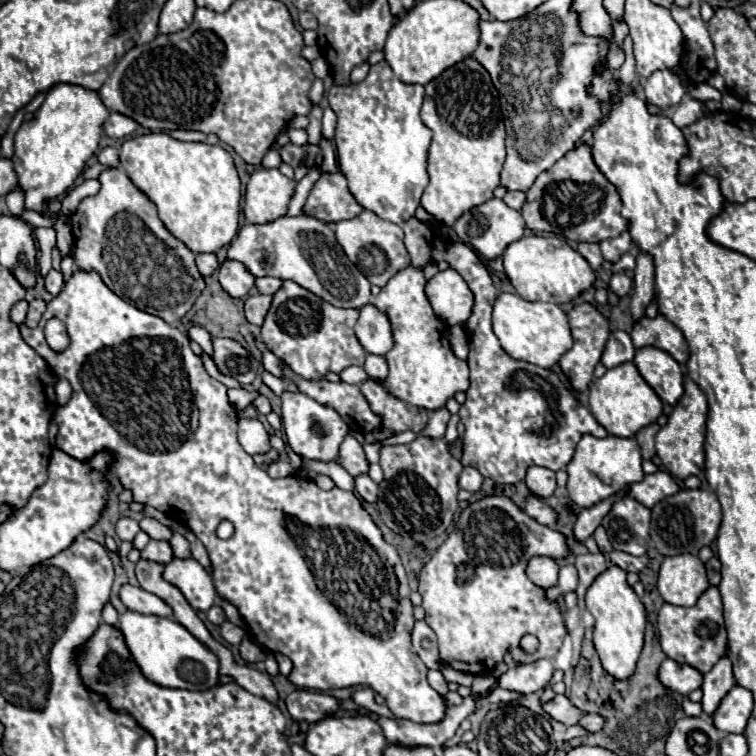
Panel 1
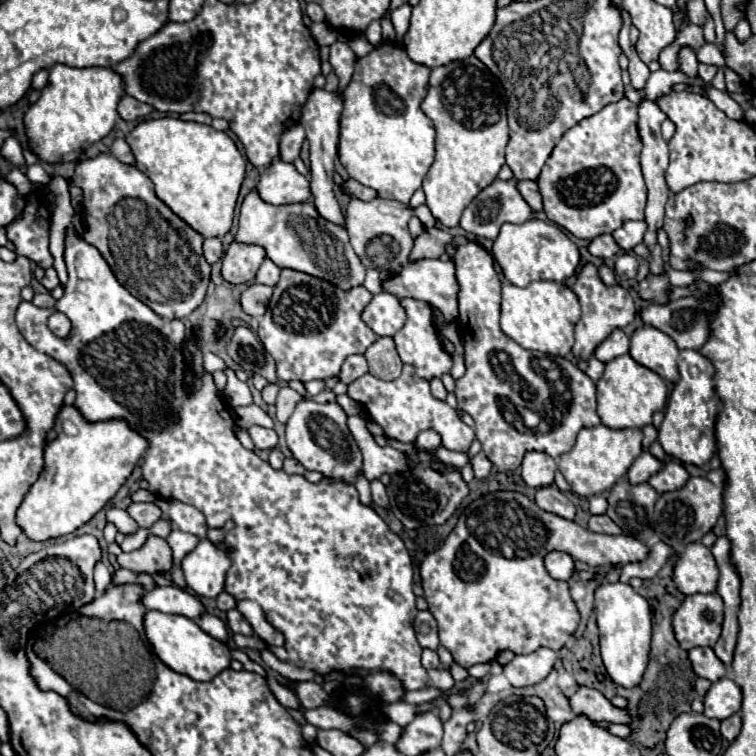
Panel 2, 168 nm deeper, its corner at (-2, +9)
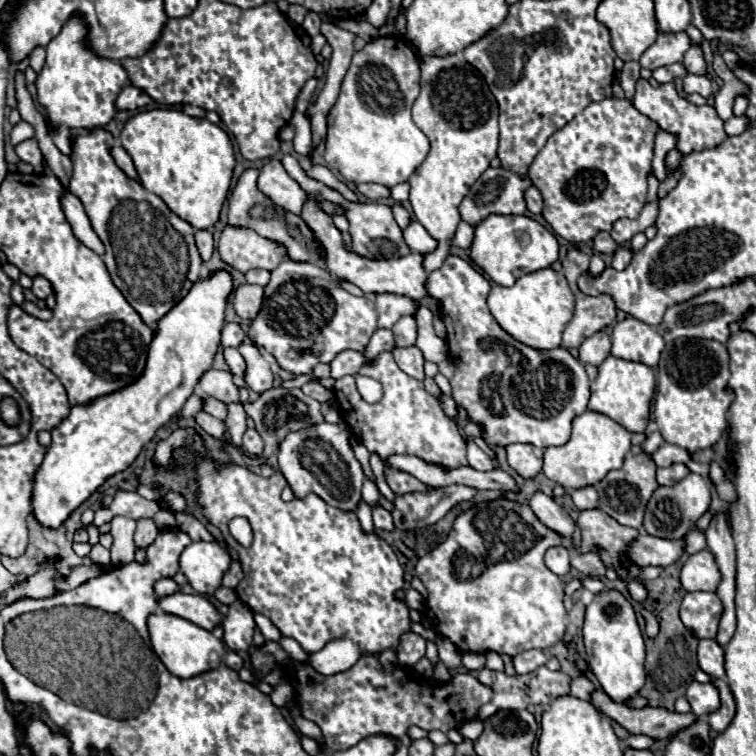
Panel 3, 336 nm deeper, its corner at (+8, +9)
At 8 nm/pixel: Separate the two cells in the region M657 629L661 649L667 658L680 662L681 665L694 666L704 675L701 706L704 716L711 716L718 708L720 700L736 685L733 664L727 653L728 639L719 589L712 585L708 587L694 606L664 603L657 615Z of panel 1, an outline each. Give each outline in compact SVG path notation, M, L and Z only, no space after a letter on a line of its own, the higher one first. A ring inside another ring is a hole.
M710 586L694 606L664 603L657 615L657 629L662 651L667 658L681 665L694 666L703 675L713 668L728 649L727 631L723 618L723 602L717 587Z
M726 653L709 672L704 674L704 683L701 686L703 693L701 706L704 716L709 717L715 713L720 700L734 685L736 685L736 679L733 675L733 664Z

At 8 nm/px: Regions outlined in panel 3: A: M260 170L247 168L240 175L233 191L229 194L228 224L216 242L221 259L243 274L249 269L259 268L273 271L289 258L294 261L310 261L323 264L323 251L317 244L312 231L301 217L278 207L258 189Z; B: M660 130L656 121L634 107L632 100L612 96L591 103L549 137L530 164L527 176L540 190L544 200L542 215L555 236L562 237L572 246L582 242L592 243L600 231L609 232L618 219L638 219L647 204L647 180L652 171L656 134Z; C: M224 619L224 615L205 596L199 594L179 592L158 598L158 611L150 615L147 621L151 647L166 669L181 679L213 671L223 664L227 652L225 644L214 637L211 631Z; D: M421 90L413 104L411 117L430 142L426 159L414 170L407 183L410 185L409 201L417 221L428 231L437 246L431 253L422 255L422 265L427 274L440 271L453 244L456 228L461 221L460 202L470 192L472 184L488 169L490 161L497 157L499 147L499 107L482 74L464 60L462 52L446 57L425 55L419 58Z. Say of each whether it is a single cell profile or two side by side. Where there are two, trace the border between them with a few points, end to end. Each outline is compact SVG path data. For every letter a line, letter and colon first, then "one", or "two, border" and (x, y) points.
A: two, border (228, 224), (247, 226), (261, 236), (272, 238), (286, 249), (287, 257)
B: one
C: two, border (158, 611), (161, 609), (181, 616), (210, 632)
D: one

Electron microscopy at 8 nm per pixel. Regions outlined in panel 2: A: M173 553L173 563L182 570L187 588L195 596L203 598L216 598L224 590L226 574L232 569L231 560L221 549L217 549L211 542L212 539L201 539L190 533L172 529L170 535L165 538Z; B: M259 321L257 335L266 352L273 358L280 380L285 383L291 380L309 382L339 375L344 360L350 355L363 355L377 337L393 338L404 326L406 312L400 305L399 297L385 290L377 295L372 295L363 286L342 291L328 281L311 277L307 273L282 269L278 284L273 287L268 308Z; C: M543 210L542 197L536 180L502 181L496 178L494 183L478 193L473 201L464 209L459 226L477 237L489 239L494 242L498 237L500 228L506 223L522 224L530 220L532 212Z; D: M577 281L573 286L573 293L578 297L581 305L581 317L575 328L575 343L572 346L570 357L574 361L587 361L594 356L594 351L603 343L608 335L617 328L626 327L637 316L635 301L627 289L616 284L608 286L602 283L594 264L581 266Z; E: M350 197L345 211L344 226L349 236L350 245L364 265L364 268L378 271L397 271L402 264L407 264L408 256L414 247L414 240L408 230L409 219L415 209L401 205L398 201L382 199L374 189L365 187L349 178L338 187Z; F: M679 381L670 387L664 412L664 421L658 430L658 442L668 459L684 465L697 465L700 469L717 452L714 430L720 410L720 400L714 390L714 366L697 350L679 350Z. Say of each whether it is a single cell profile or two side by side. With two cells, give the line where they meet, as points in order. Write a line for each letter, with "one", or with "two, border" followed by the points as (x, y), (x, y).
A: two, border (201, 540), (179, 562), (179, 565)
B: two, border (373, 295), (364, 305), (360, 317), (377, 336)
C: two, border (516, 180), (515, 187), (517, 191), (533, 210)
D: one
E: two, border (377, 196), (369, 200), (350, 198)
F: one

